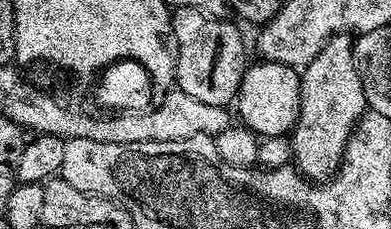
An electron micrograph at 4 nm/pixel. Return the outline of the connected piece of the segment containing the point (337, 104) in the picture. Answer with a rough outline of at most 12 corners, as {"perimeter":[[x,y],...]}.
{"perimeter":[[352,34],[301,70],[294,168],[334,175],[368,109]]}

